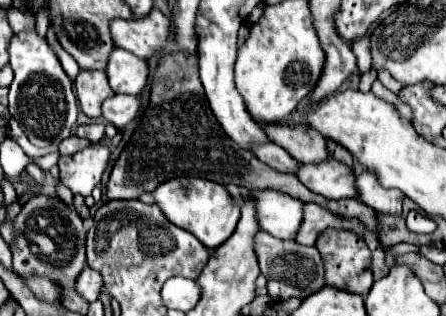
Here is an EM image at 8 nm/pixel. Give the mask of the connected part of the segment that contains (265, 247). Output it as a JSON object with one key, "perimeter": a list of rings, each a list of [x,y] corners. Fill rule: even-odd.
{"perimeter":[[[263,230],[255,234],[255,252],[261,274],[267,278],[267,290],[273,300],[307,298],[325,286],[325,266],[315,246],[301,246],[295,240],[279,240]]]}

